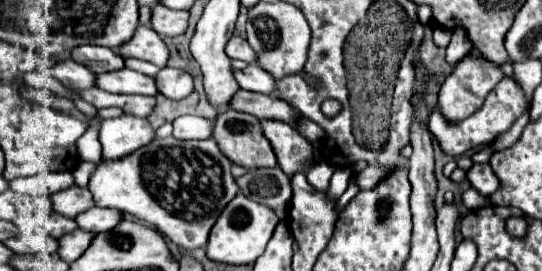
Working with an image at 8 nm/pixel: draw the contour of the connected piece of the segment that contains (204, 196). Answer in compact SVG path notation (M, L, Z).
M172 136L152 140L144 150L120 158L120 162L100 162L90 178L88 190L100 208L116 208L158 228L182 250L206 246L208 232L222 208L236 196L238 186L230 174L232 162L218 150L214 140L176 140Z

